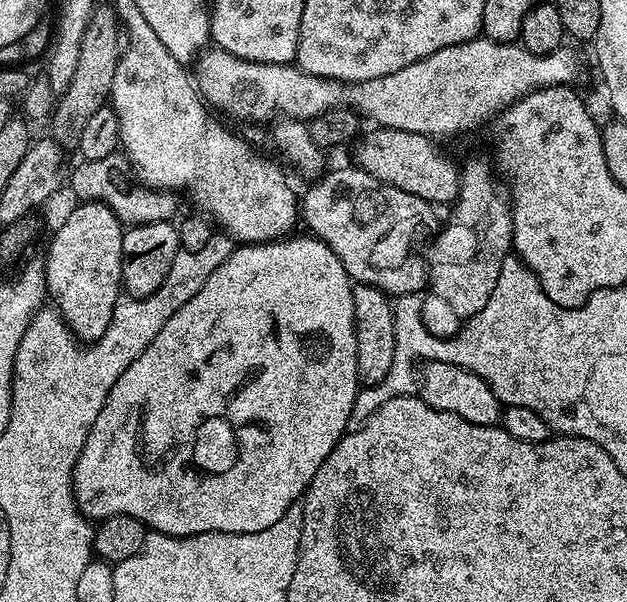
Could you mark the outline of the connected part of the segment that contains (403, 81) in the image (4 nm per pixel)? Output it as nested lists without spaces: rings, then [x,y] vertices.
[[[486,38],[445,46],[437,50],[437,54],[429,54],[429,58],[421,58],[413,62],[413,66],[405,66],[405,70],[397,70],[397,74],[385,74],[385,78],[371,78],[353,85],[343,84],[339,80],[323,80],[320,76],[304,72],[302,68],[291,62],[266,64],[256,60],[242,60],[226,52],[224,48],[214,46],[208,47],[202,53],[198,64],[199,69],[193,72],[193,80],[199,95],[212,109],[220,108],[221,111],[228,112],[239,120],[271,122],[280,116],[306,122],[325,110],[346,106],[355,109],[360,117],[367,119],[368,116],[369,119],[375,120],[371,122],[384,128],[416,132],[432,138],[467,132],[470,128],[477,127],[482,120],[490,121],[496,114],[502,113],[503,109],[522,96],[526,96],[527,93],[534,92],[536,88],[552,88],[554,84],[571,86],[576,83],[574,80],[579,76],[579,56],[570,46],[538,56],[525,50],[518,42],[502,44]]]

